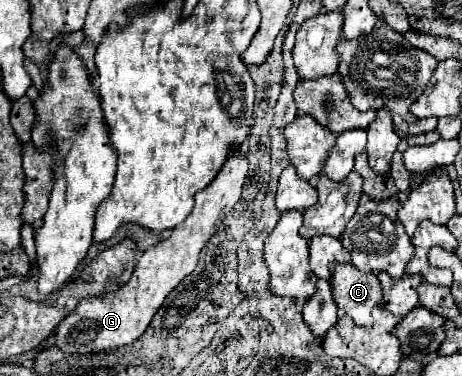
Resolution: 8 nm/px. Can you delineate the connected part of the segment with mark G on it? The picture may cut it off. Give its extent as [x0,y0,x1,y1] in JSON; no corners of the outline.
[55,152,247,354]

